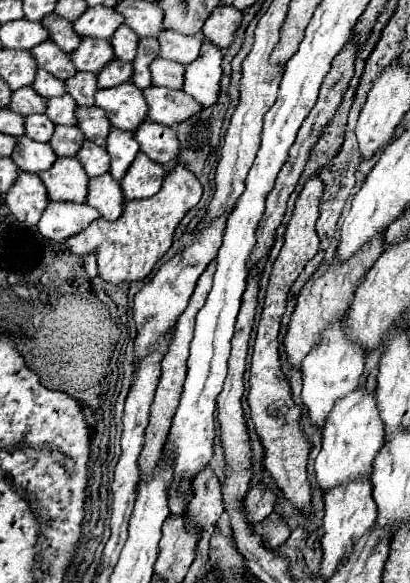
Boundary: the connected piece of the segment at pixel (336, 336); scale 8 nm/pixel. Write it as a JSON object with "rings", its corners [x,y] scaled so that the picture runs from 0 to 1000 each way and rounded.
{"rings":[[[841,544],[827,557],[798,564],[788,571],[788,585],[778,585],[778,592],[763,599],[763,605],[754,605],[754,612],[744,612],[744,619],[734,623],[734,640],[739,640],[734,684],[754,708],[754,722],[773,739],[783,739],[793,732],[793,722],[798,722],[807,702],[817,698],[817,691],[876,664],[880,643],[885,643],[890,605],[876,592],[861,592],[856,585],[841,581],[837,557],[841,557]]]}

